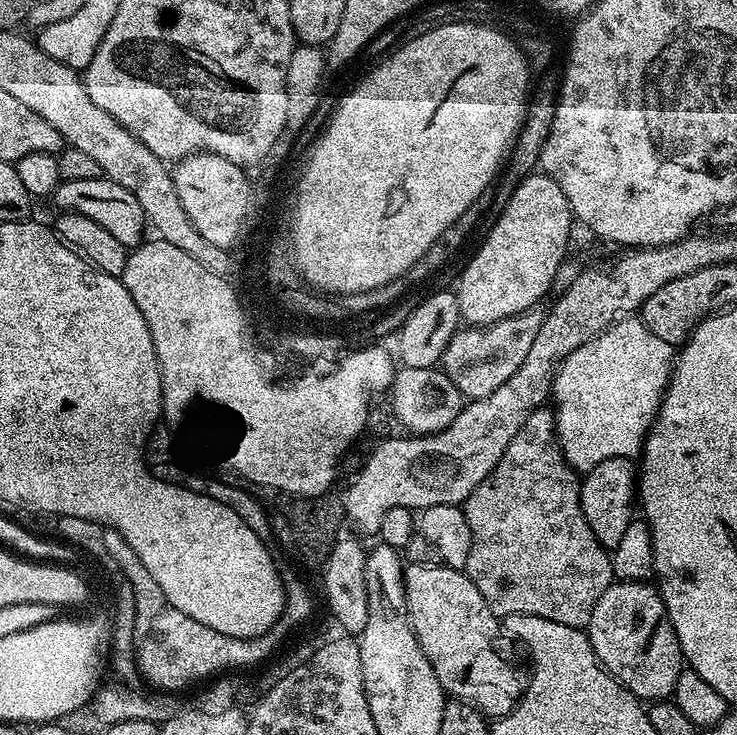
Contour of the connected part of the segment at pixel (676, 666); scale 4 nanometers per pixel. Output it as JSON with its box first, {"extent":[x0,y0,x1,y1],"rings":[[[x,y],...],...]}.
{"extent":[586,580,686,702],"rings":[[[616,580],[608,587],[606,594],[598,598],[598,606],[594,606],[594,614],[590,614],[586,631],[590,638],[590,646],[599,658],[600,665],[626,691],[635,694],[637,700],[655,702],[672,696],[674,686],[678,682],[678,674],[686,665],[678,634],[674,634],[674,626],[666,614],[666,606],[660,597],[659,587],[643,580]]]}

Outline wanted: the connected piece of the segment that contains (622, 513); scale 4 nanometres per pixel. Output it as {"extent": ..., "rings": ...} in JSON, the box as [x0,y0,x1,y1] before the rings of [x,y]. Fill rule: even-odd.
{"extent":[580,457,638,550],"rings":[[[629,457],[606,458],[606,462],[598,462],[598,466],[583,473],[580,481],[582,514],[602,547],[611,550],[618,546],[622,534],[626,534],[626,526],[632,524],[632,507],[635,509],[637,504],[638,468]]]}

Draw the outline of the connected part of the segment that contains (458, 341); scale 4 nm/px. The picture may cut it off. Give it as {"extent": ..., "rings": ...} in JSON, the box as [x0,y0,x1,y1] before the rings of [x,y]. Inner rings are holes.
{"extent":[443,310,544,400],"rings":[[[531,310],[484,327],[461,327],[446,346],[443,372],[468,400],[481,400],[486,394],[494,394],[502,382],[518,371],[526,354],[530,354],[530,346],[534,346],[534,338],[538,338],[544,317],[543,311]]]}

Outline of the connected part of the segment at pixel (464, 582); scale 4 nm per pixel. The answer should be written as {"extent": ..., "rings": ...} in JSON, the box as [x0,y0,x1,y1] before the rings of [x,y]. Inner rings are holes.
{"extent":[404,563,522,718],"rings":[[[443,563],[408,564],[404,569],[404,589],[412,629],[422,646],[422,654],[426,654],[434,674],[438,674],[438,682],[445,693],[465,704],[474,705],[488,718],[499,718],[513,712],[522,695],[522,676],[520,680],[511,662],[500,653],[496,639],[502,636],[501,621],[492,613],[490,606],[486,606],[486,598],[478,594],[478,586],[474,586],[467,572]]]}

